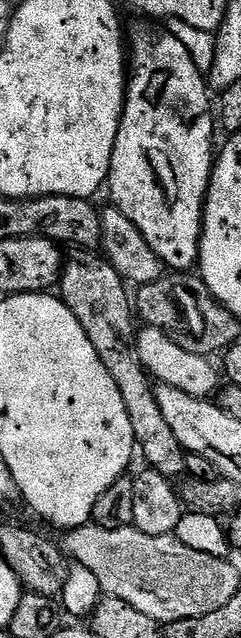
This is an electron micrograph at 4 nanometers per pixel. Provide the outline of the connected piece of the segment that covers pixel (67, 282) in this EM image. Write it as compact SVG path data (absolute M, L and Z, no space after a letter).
M72 246L67 249L64 257L64 269L61 270L58 281L58 295L70 310L70 314L78 318L82 330L86 330L86 338L90 338L94 350L98 350L98 358L102 358L102 366L110 370L110 378L118 382L118 390L122 390L122 402L126 402L126 414L130 414L130 426L134 426L136 447L139 455L144 455L144 460L148 463L145 465L151 471L160 472L169 478L175 477L175 472L183 473L186 455L184 447L178 442L178 438L174 438L174 430L170 430L166 417L162 415L162 410L158 407L153 381L136 353L135 342L138 328L137 325L132 325L134 304L130 299L129 285L99 251Z

